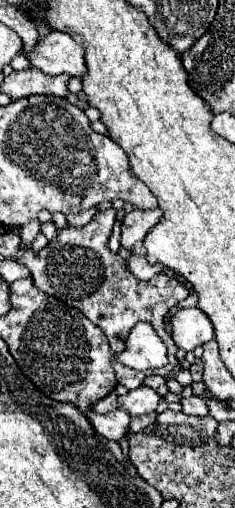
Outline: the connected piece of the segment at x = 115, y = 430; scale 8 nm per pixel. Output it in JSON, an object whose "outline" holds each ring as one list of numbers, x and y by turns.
{"outline":[[116,408,108,414,96,414,96,412,88,412,86,414,88,420,92,422,92,426,96,428,96,432,100,432,102,436,106,436,108,440,120,440,122,436,126,436,128,426,130,426,130,416,128,412]]}

